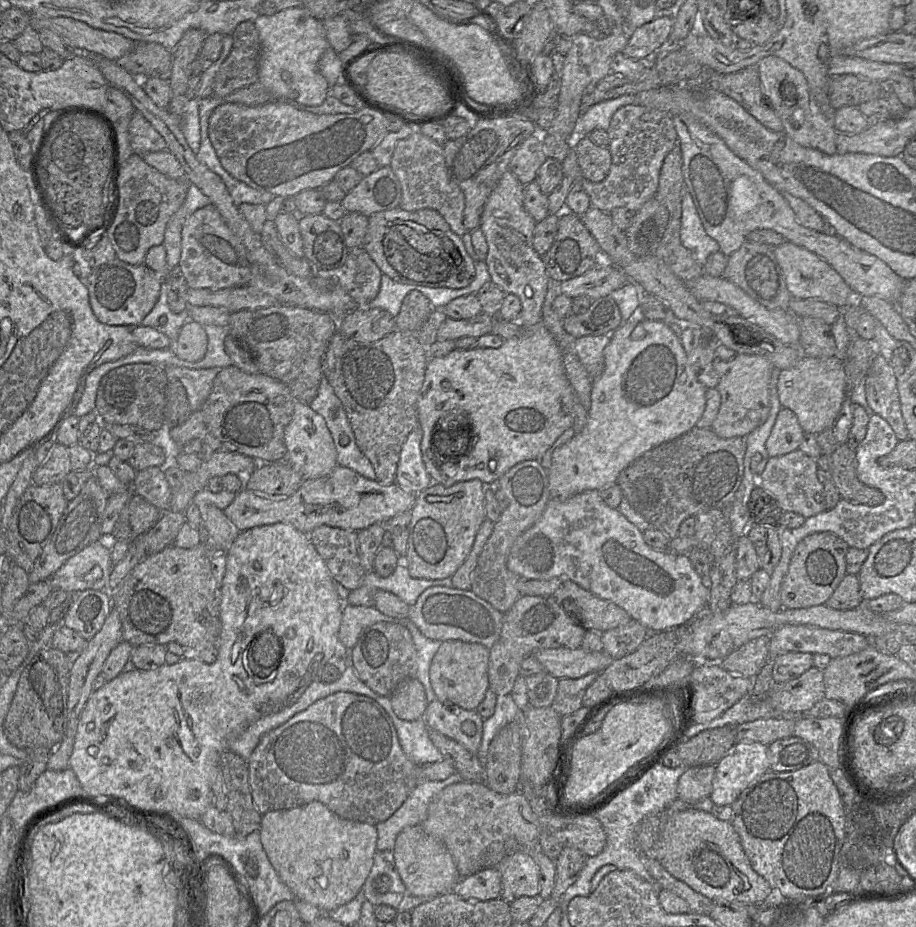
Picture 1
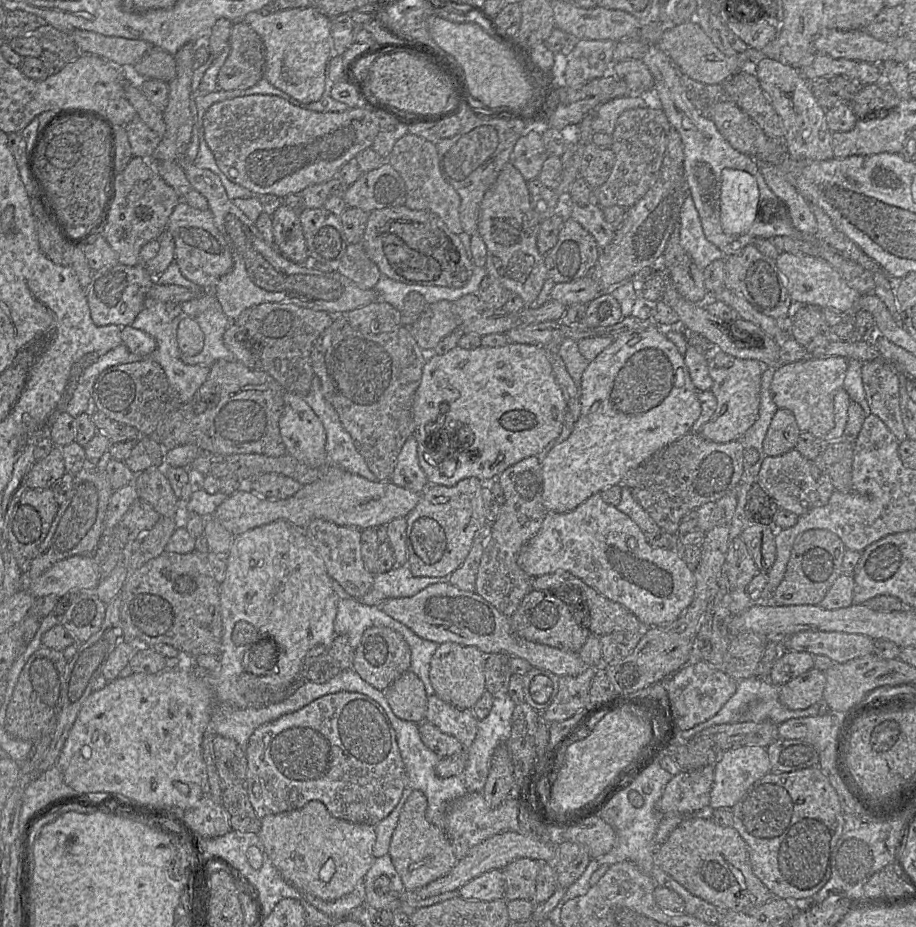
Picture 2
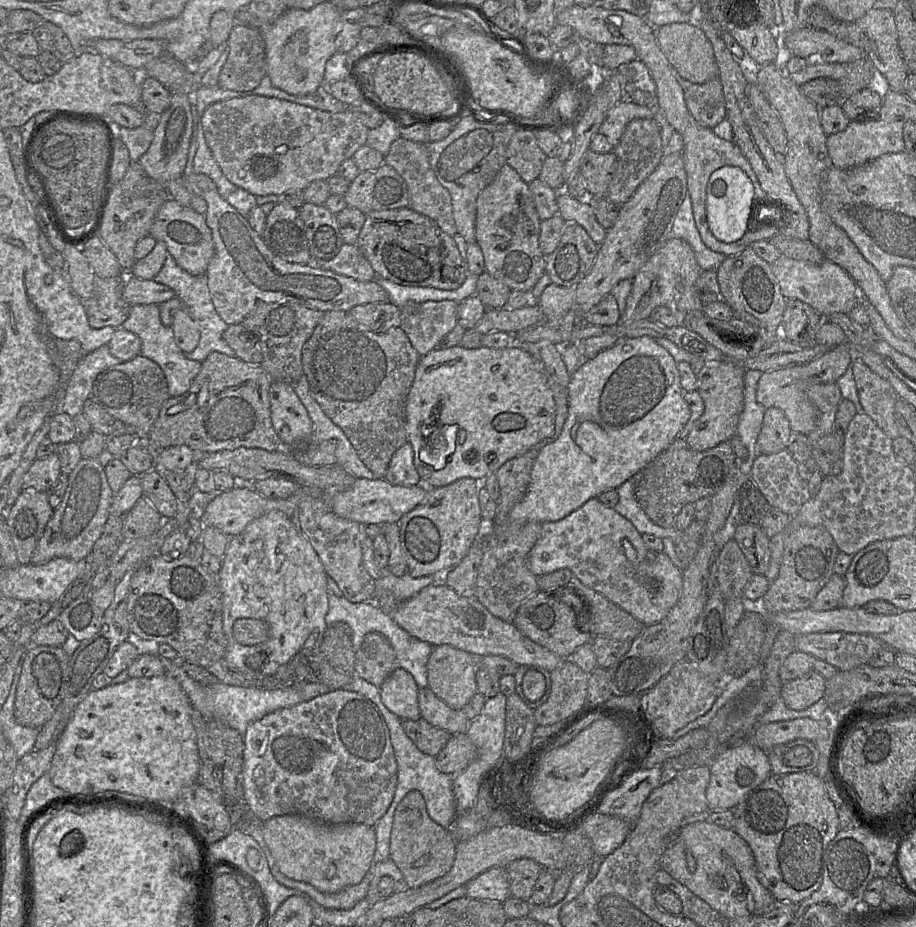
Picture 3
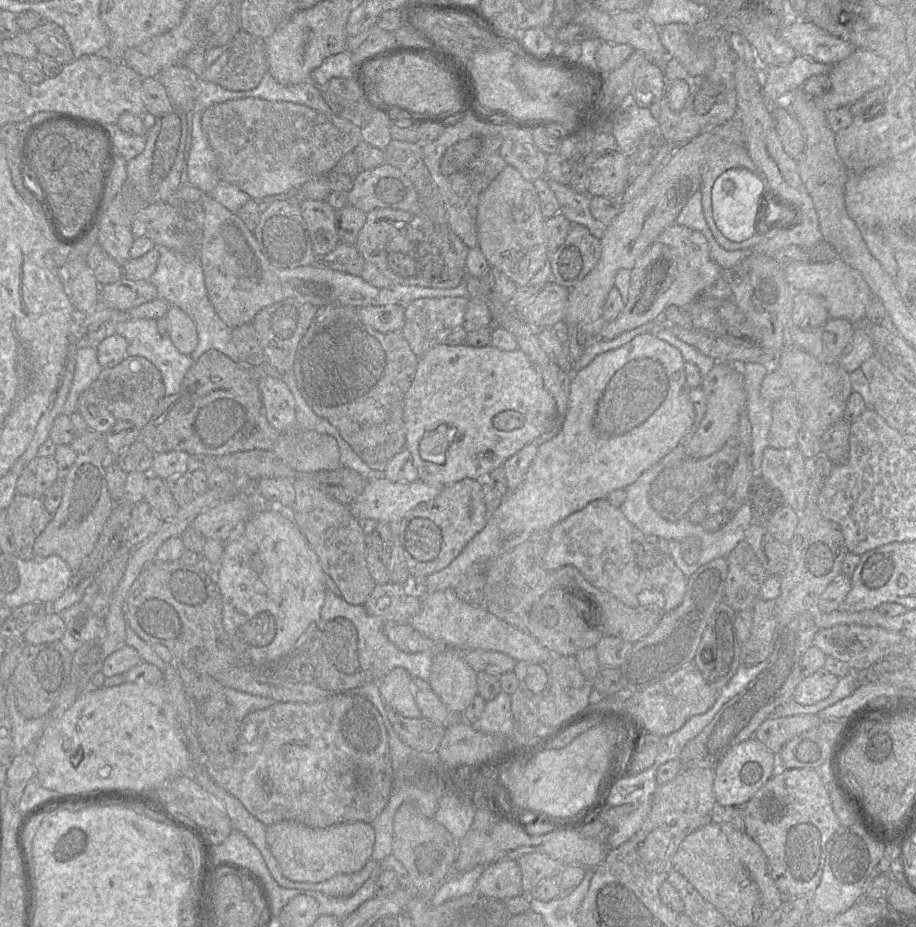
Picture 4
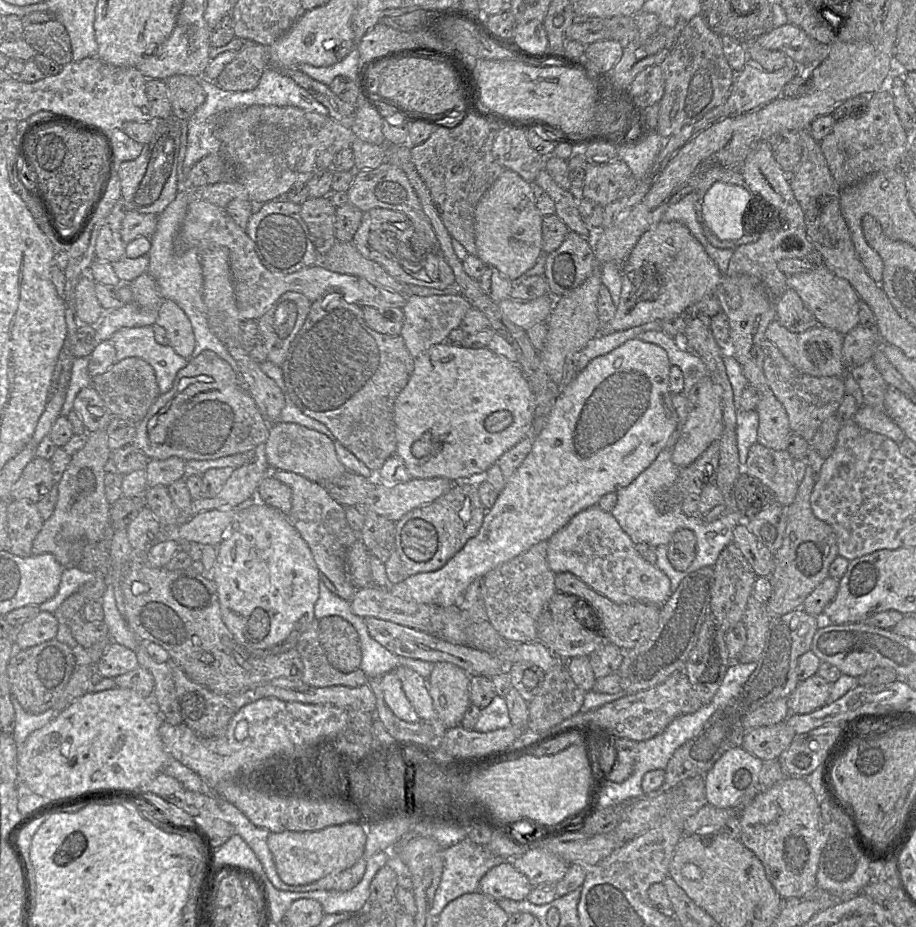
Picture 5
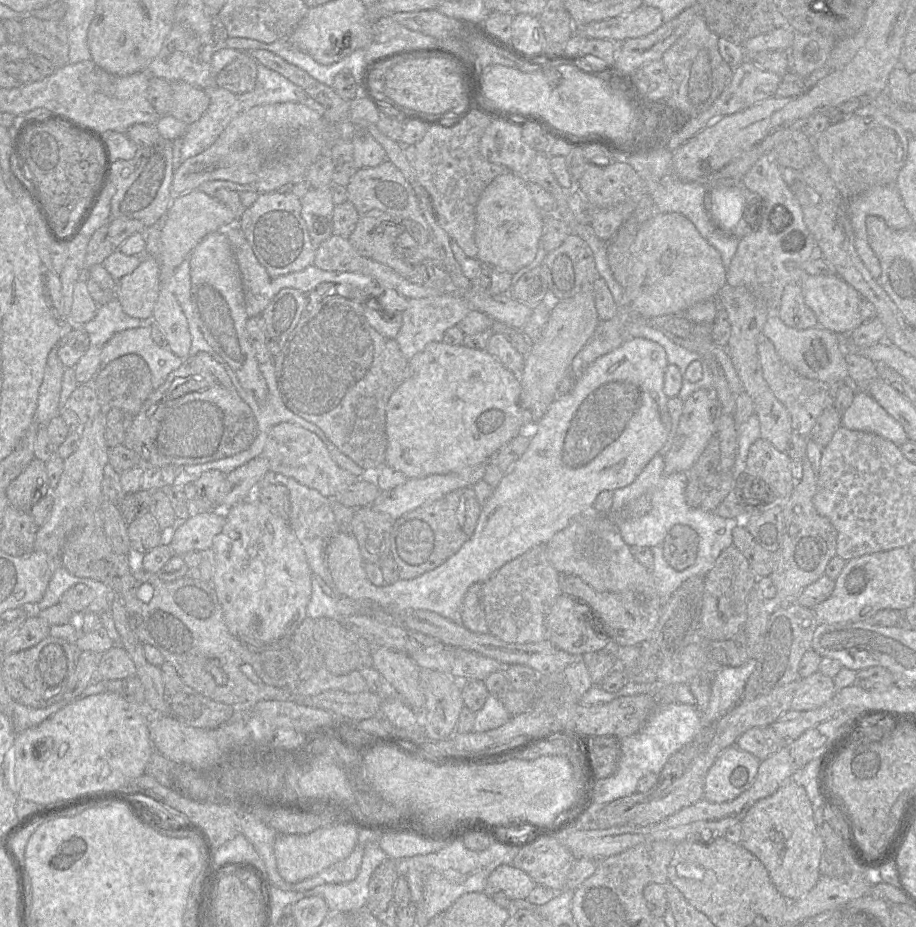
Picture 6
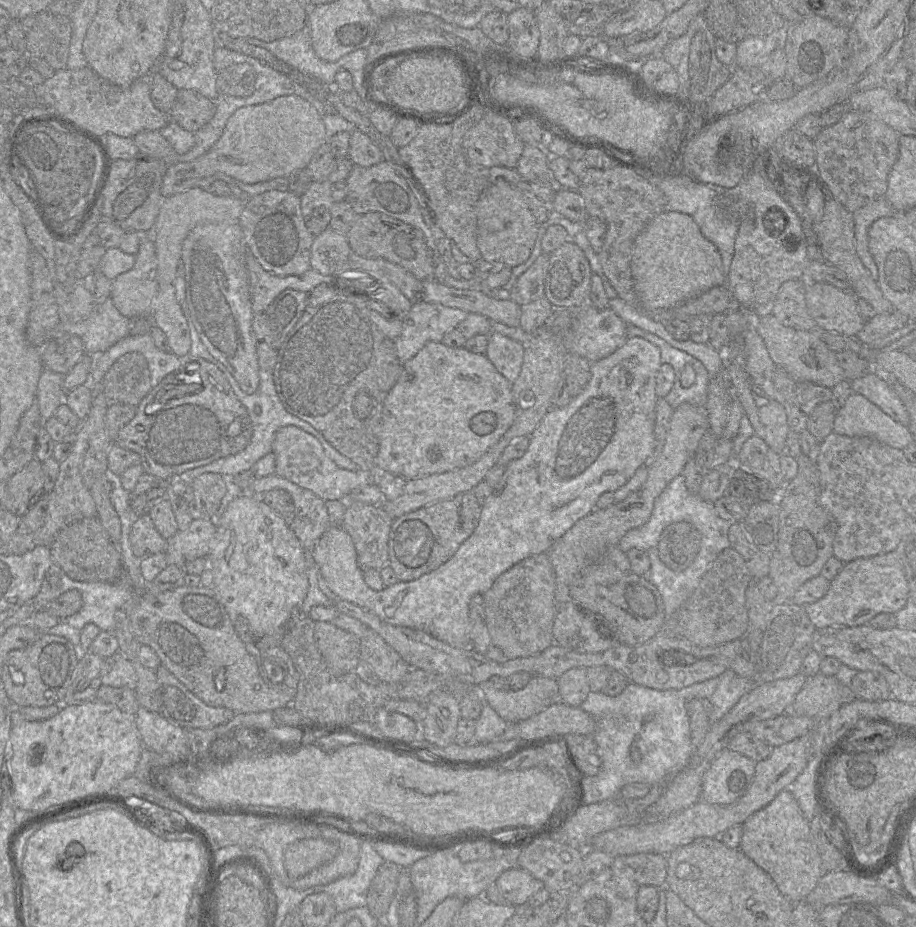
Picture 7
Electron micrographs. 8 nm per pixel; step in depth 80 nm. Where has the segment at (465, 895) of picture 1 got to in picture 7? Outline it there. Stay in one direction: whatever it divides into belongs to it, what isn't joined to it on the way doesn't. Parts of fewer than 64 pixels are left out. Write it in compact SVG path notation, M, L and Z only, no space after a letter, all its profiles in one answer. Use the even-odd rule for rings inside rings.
M516 866L500 874L495 884L507 903L519 906L544 888L544 884L530 873Z

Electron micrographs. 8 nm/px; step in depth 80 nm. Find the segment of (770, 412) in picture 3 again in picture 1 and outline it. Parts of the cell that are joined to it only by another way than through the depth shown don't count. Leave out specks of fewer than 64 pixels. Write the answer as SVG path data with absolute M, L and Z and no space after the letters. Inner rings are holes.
M782 407L766 441L768 455L772 458L779 457L797 450L804 433L796 414Z

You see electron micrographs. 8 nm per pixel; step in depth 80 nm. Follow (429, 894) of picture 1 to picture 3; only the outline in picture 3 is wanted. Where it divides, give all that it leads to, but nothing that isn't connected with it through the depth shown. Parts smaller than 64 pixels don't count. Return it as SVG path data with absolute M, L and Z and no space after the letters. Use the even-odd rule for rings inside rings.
M408 792L395 810L390 837L390 858L402 872L408 887L419 888L444 876L454 863L456 843L449 829L429 817L421 793Z

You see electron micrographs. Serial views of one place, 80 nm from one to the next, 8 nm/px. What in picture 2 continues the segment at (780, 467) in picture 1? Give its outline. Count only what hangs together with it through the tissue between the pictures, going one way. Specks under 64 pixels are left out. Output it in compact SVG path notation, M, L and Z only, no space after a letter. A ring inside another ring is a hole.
M792 449L782 455L767 456L761 463L756 482L776 502L779 509L802 516L816 506L817 482L811 475L812 461Z

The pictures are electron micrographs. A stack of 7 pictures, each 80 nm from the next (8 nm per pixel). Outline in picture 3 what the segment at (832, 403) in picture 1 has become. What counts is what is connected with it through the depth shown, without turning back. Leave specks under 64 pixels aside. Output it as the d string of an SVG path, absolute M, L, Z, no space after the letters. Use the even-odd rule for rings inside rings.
M844 342L828 350L825 354L806 363L794 364L764 372L757 386L757 401L766 409L781 409L789 420L793 432L808 435L814 430L818 420L818 411L809 400L806 389L812 384L837 383L853 363L848 342Z

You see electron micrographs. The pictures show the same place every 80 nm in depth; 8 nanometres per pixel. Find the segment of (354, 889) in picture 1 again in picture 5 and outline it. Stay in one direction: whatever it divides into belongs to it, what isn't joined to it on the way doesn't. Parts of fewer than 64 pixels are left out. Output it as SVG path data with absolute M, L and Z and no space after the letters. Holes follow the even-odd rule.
M347 822L318 831L271 832L268 836L268 847L279 877L288 885L299 886L352 867L364 853L367 837L365 824Z

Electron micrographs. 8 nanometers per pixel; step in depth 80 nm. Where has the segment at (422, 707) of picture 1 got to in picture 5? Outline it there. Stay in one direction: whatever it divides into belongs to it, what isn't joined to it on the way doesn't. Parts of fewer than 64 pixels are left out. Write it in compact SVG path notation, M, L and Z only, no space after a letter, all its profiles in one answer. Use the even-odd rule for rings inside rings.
M394 671L381 677L384 702L399 719L406 722L416 722L419 717L405 695L400 679Z

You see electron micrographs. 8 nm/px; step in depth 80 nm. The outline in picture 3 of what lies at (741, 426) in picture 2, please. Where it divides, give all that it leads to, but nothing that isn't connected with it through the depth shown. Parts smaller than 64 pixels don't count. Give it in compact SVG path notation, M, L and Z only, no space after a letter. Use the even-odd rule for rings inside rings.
M734 361L706 362L697 373L697 391L704 401L704 412L694 423L686 442L694 451L705 451L729 441L736 435L738 421L743 409L744 375L746 369Z

